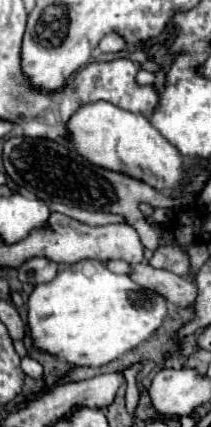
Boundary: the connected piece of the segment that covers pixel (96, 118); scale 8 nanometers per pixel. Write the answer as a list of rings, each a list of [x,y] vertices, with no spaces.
[[[109,101],[85,103],[71,115],[65,129],[71,145],[99,167],[127,173],[159,191],[173,191],[185,179],[181,153],[141,113],[125,111]]]

